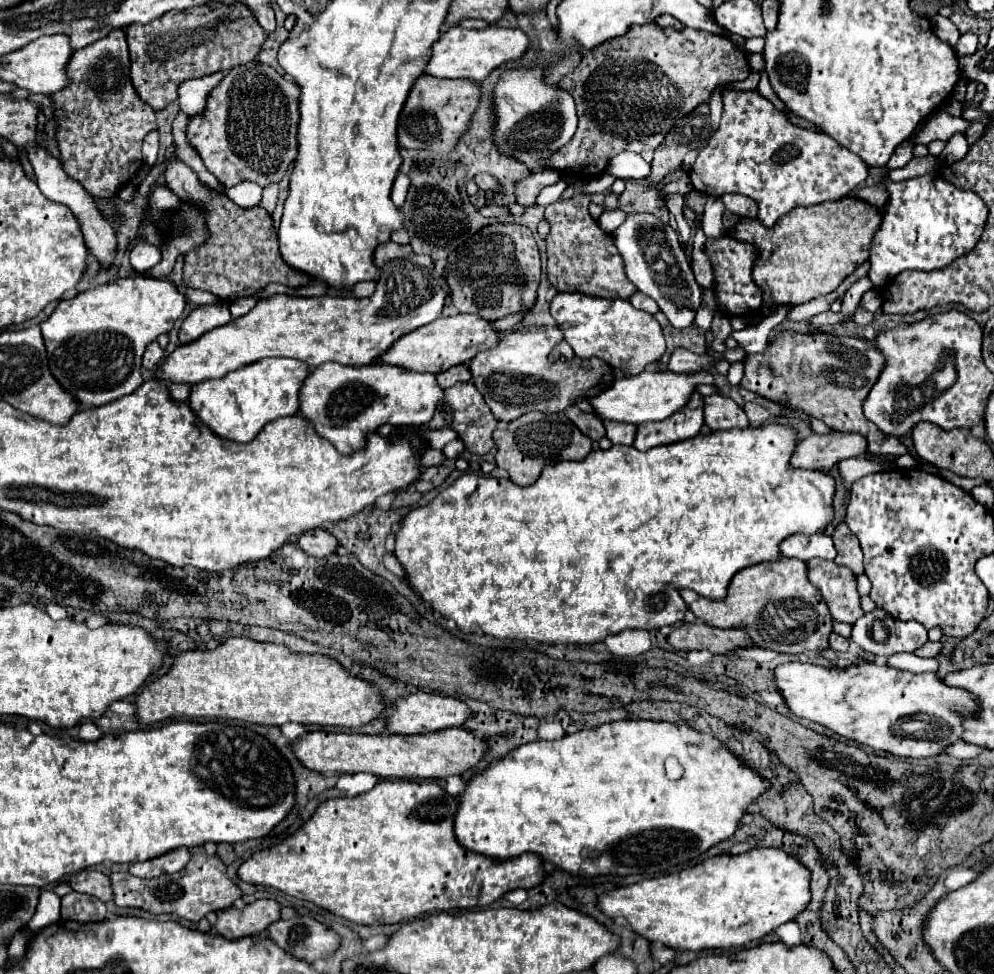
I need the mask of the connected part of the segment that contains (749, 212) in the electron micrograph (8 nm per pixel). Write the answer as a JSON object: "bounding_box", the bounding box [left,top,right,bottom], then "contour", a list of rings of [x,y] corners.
{"bounding_box":[721,195,757,217],"contour":[[[723,195],[721,197],[725,209],[741,215],[741,217],[757,217],[757,205],[751,197],[747,195]]]}

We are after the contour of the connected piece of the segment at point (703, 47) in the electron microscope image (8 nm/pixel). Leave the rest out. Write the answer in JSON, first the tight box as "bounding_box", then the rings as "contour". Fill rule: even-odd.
{"bounding_box":[547,23,751,177],"contour":[[[655,23],[633,25],[623,37],[615,37],[587,51],[581,47],[579,51],[583,53],[581,65],[559,81],[559,87],[575,97],[579,127],[573,141],[561,147],[547,161],[547,165],[551,165],[553,169],[577,173],[579,177],[581,173],[583,177],[599,177],[609,165],[609,161],[621,151],[643,153],[647,149],[657,149],[667,131],[675,125],[677,117],[691,113],[691,109],[701,103],[709,103],[709,95],[717,85],[729,81],[743,81],[751,73],[747,57],[737,47],[733,47],[727,37],[689,27],[683,31],[675,31],[671,27],[663,29]]]}

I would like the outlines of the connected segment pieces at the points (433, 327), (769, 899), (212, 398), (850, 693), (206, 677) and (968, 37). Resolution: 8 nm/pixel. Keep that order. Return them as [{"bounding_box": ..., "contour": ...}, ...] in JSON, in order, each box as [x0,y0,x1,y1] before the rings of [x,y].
[{"bounding_box":[379,315,499,373],"contour":[[[455,315],[455,317],[441,317],[437,321],[431,321],[431,325],[423,325],[415,329],[413,333],[407,333],[387,349],[383,357],[379,357],[379,363],[389,363],[397,367],[405,367],[411,371],[427,371],[427,373],[441,373],[449,367],[469,363],[477,353],[491,349],[499,341],[495,329],[491,327],[491,321],[485,321],[477,315]]]},{"bounding_box":[597,847,811,951],"contour":[[[753,847],[741,855],[709,857],[679,873],[605,891],[597,909],[611,919],[625,917],[637,935],[677,951],[731,949],[793,921],[811,899],[809,879],[809,869],[781,849]]]},{"bounding_box":[189,359,309,443],"contour":[[[261,359],[227,373],[223,379],[209,379],[191,387],[189,407],[203,425],[209,425],[221,439],[249,443],[267,421],[295,415],[299,409],[299,389],[309,375],[309,367],[297,359]]]},{"bounding_box":[775,663,977,757],"contour":[[[785,663],[775,669],[775,685],[793,715],[819,723],[875,751],[889,751],[901,757],[943,753],[947,745],[961,737],[963,719],[973,717],[977,711],[971,693],[945,685],[935,673],[911,673],[877,663],[831,669],[809,663]]]},{"bounding_box":[135,637,383,727],"contour":[[[229,637],[213,651],[181,651],[163,677],[143,687],[143,691],[135,699],[135,707],[135,717],[143,725],[157,723],[169,717],[223,717],[259,725],[283,725],[293,721],[301,725],[359,727],[373,721],[383,711],[377,687],[345,671],[335,659],[329,659],[325,655],[297,655],[285,645],[259,643],[249,637]]]},{"bounding_box":[953,33,977,57],"contour":[[[965,33],[965,35],[961,35],[959,43],[957,43],[953,49],[955,49],[957,57],[971,55],[971,53],[975,53],[975,51],[977,51],[977,37],[975,37],[973,33]]]}]

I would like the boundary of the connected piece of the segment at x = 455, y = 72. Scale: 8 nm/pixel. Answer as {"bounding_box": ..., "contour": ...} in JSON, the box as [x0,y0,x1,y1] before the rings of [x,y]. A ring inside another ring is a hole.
{"bounding_box":[423,25,529,81],"contour":[[[489,25],[487,29],[471,31],[471,29],[453,27],[449,31],[445,31],[439,41],[433,43],[431,57],[429,57],[423,73],[441,77],[441,79],[445,77],[445,79],[481,81],[491,73],[491,69],[499,67],[501,63],[505,63],[509,59],[519,59],[525,53],[527,43],[529,43],[529,39],[521,29],[503,29],[497,25]]]}

